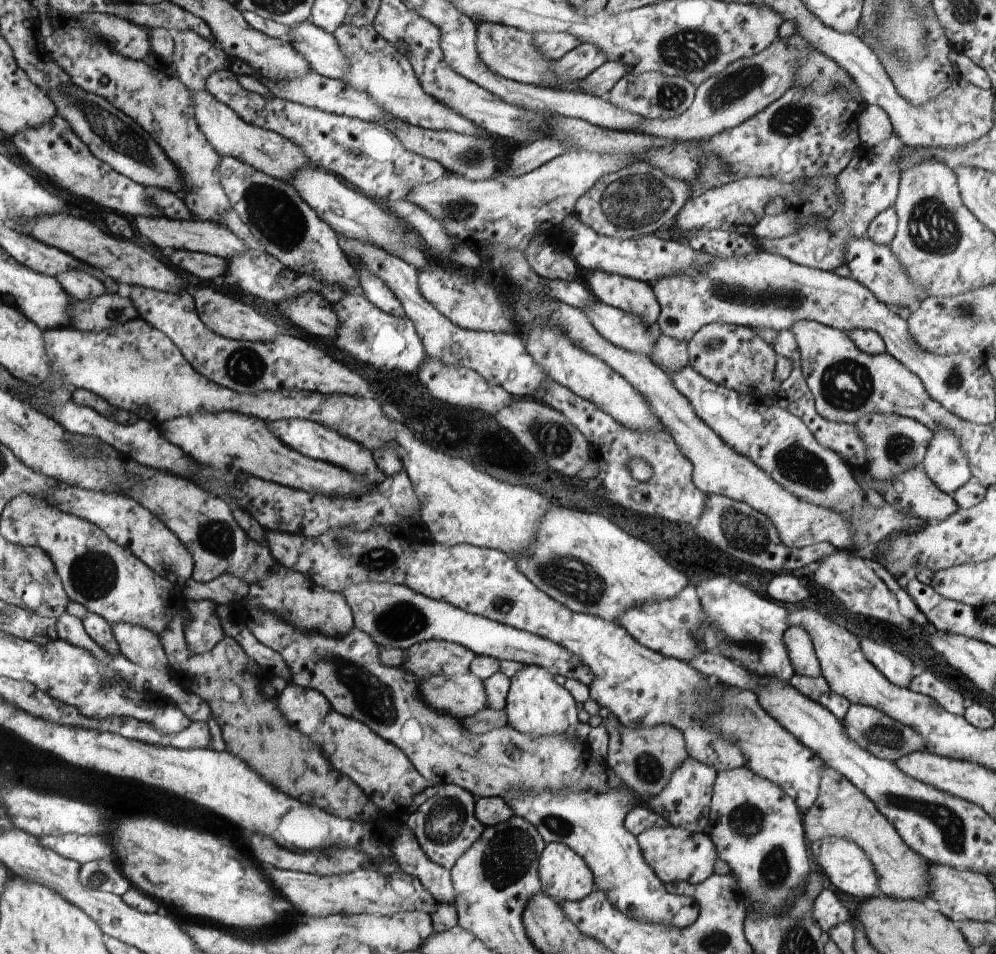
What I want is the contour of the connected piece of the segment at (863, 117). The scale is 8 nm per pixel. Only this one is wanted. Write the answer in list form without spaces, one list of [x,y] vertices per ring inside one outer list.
[[[866,105],[859,114],[858,134],[867,146],[876,148],[880,142],[888,140],[893,133],[893,126],[888,114],[876,105]]]

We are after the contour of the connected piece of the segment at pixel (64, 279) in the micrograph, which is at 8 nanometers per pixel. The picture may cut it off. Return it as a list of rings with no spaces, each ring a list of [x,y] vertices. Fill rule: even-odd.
[[[84,268],[66,270],[66,272],[58,274],[55,279],[67,293],[71,294],[73,300],[94,300],[108,290],[106,284],[99,277],[92,276],[92,273]]]

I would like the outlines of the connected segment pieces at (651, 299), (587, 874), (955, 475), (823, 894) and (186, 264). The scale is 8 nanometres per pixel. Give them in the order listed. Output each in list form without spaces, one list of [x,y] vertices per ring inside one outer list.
[[[602,271],[586,272],[584,280],[598,301],[640,316],[649,327],[662,314],[662,305],[652,284]]]
[[[549,843],[539,860],[541,890],[557,902],[571,903],[590,895],[595,875],[587,861],[564,843]]]
[[[950,430],[934,433],[920,466],[928,480],[932,480],[936,488],[949,495],[964,486],[972,476],[966,452]]]
[[[823,889],[814,900],[812,918],[822,930],[832,930],[836,924],[853,920],[848,908],[832,890]]]
[[[176,250],[170,256],[170,262],[178,270],[184,270],[212,282],[216,276],[225,275],[226,263],[223,258],[216,255],[201,252],[186,252]]]

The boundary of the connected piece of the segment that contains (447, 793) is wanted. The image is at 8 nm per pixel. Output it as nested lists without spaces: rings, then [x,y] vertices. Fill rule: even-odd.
[[[456,784],[441,785],[436,794],[404,818],[423,851],[442,868],[451,870],[468,848],[481,838],[486,826],[475,816],[476,796]]]

